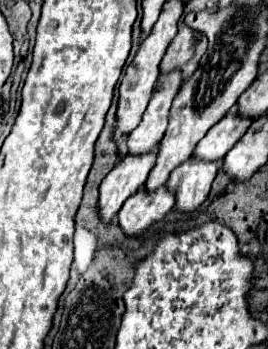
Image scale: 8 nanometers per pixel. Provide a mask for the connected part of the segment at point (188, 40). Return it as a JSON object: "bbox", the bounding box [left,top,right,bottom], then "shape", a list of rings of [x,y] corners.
{"bbox":[160,17,208,79],"shape":[[[182,17],[178,23],[178,33],[172,39],[172,43],[160,63],[160,71],[168,73],[172,69],[180,69],[182,77],[188,79],[198,69],[198,61],[206,53],[206,47],[208,47],[206,35],[190,29]]]}

